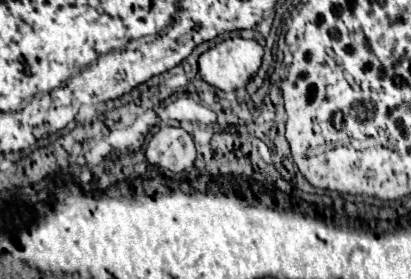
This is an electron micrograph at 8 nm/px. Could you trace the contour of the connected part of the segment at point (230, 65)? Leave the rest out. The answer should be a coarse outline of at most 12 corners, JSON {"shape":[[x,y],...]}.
{"shape":[[226,38],[200,54],[198,74],[230,92],[256,74],[256,40]]}

